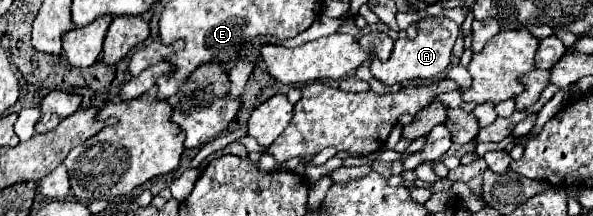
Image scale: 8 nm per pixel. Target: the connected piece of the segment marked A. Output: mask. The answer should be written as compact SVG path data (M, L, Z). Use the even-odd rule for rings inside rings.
M424 17L418 23L418 35L414 39L408 39L408 37L396 39L392 55L388 61L380 61L380 59L372 61L372 65L370 65L372 75L386 85L404 83L410 79L434 79L434 77L438 77L450 65L452 45L456 41L458 29L460 27L448 17Z

